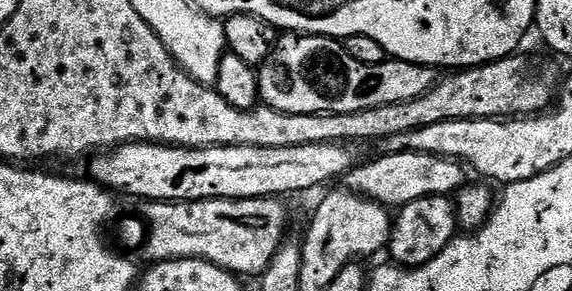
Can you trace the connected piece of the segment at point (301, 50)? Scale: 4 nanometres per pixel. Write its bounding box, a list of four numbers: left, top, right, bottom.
[257,32,440,114]

